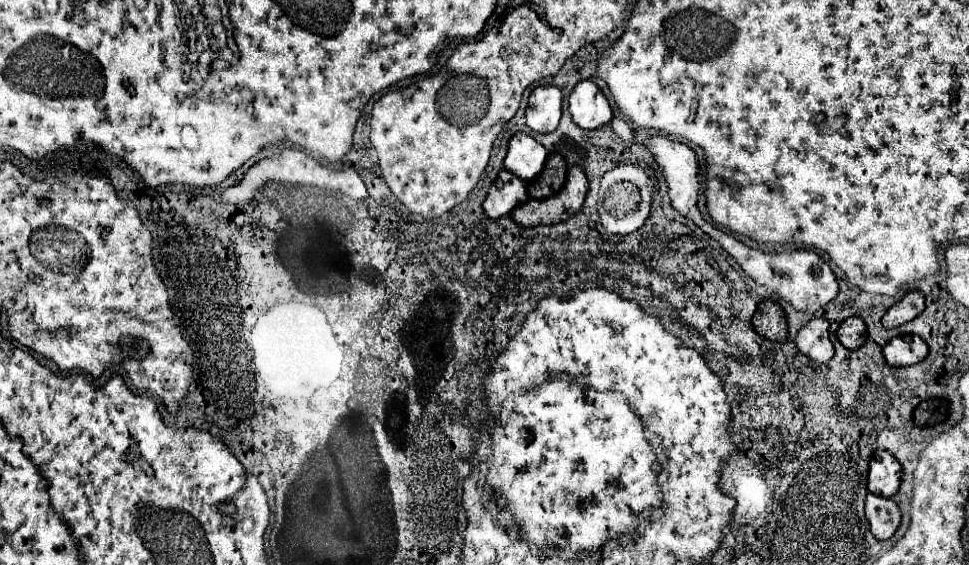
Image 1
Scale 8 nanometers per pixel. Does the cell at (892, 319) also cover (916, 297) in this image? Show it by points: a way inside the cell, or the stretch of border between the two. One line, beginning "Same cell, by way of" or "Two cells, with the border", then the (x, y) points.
Same cell, by way of (897, 309)

